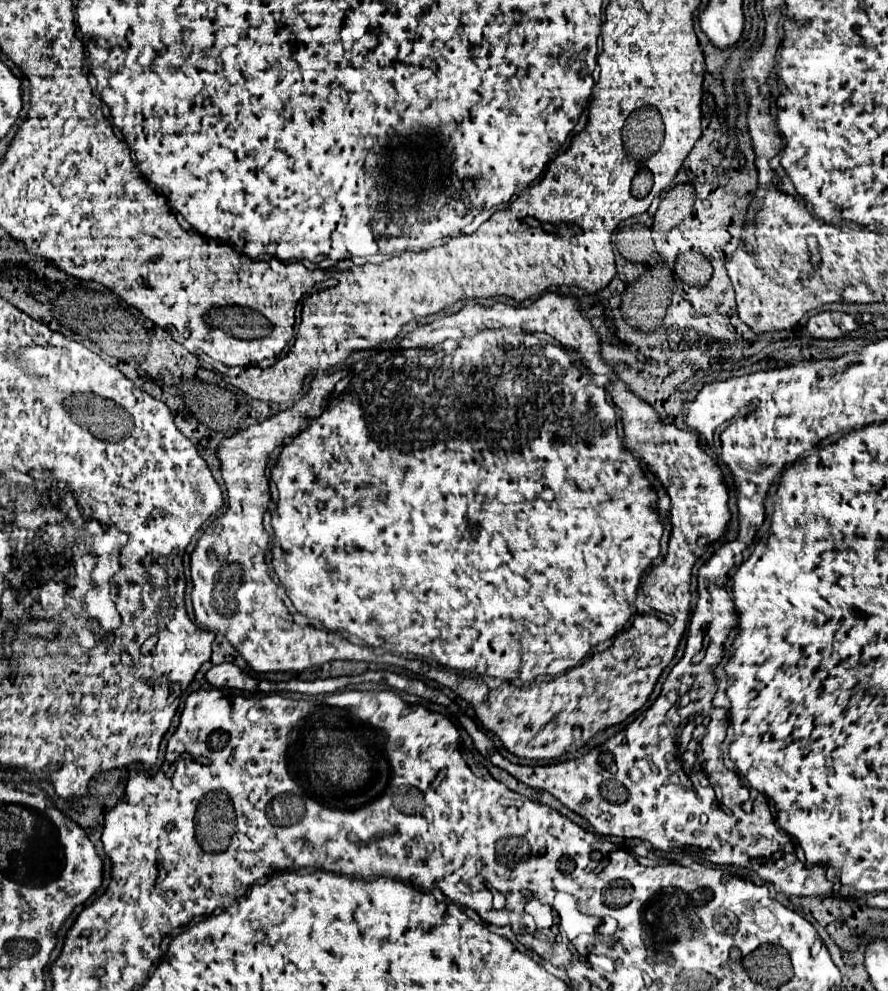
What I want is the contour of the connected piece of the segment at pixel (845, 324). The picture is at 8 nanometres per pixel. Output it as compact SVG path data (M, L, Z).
M820 312L812 316L806 324L806 332L812 338L822 338L822 340L838 340L854 330L858 330L856 318L842 312Z

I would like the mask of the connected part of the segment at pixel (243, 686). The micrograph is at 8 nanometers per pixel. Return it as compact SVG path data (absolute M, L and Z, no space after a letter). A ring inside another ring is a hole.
M218 664L206 672L206 680L214 688L236 688L246 692L258 690L258 680L242 672L236 664Z

